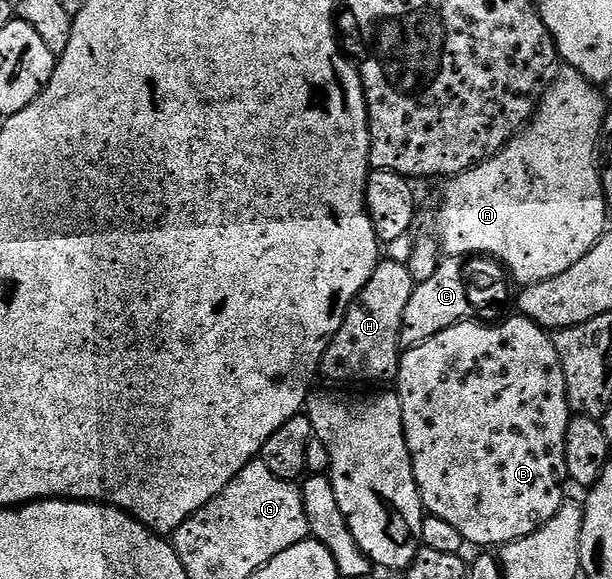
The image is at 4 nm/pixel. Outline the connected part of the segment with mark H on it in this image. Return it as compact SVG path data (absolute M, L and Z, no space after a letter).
M387 260L380 261L378 268L373 272L373 276L369 276L369 280L361 288L361 292L349 304L349 308L345 312L345 320L341 324L341 328L337 328L337 336L333 336L333 340L329 344L329 348L323 357L323 364L321 367L322 377L327 377L331 384L343 384L339 382L391 382L394 383L399 377L399 359L401 357L401 347L399 341L401 340L401 320L405 316L405 308L409 305L409 296L413 296L416 288L416 282L409 272L406 261L387 262Z

